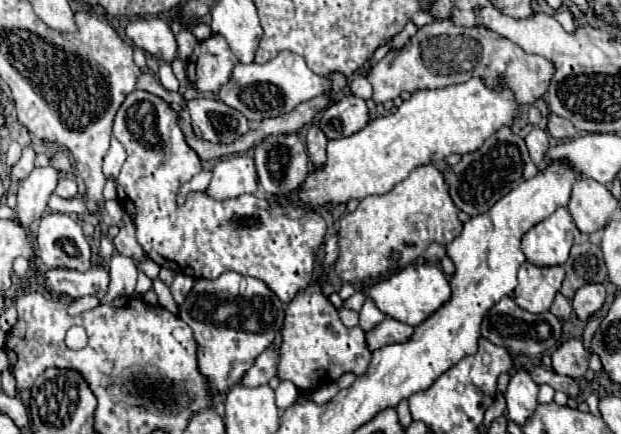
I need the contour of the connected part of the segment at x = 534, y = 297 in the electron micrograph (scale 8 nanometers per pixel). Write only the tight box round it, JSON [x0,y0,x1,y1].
[514,261,564,313]

